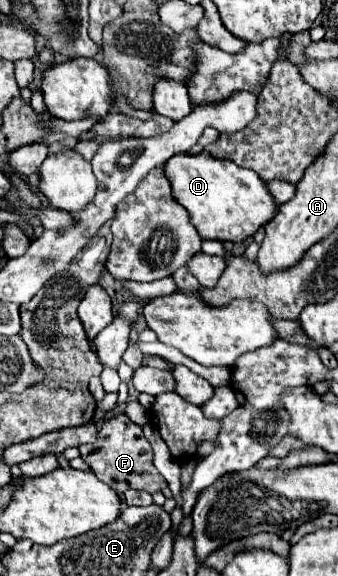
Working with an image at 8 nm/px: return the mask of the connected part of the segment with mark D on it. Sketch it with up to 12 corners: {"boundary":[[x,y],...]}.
{"boundary":[[207,152],[165,174],[203,240],[243,242],[279,208],[253,170]]}

